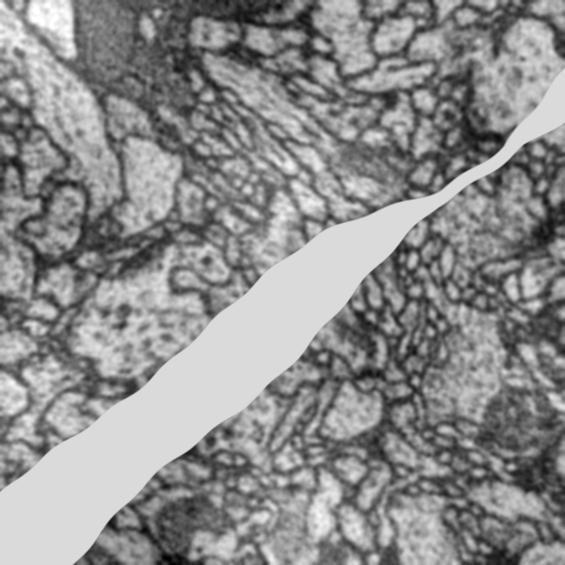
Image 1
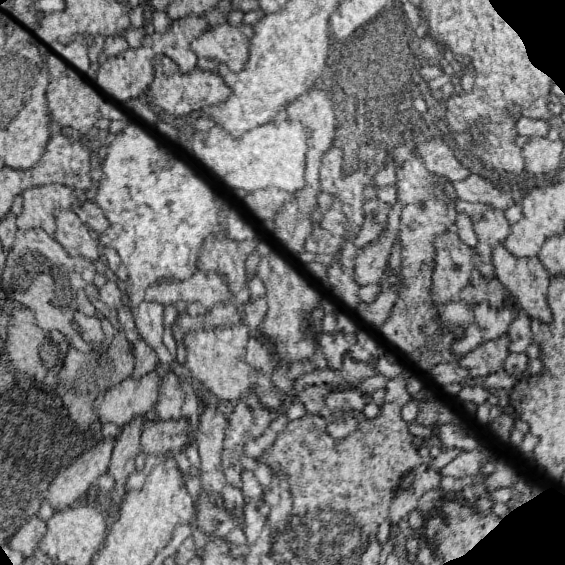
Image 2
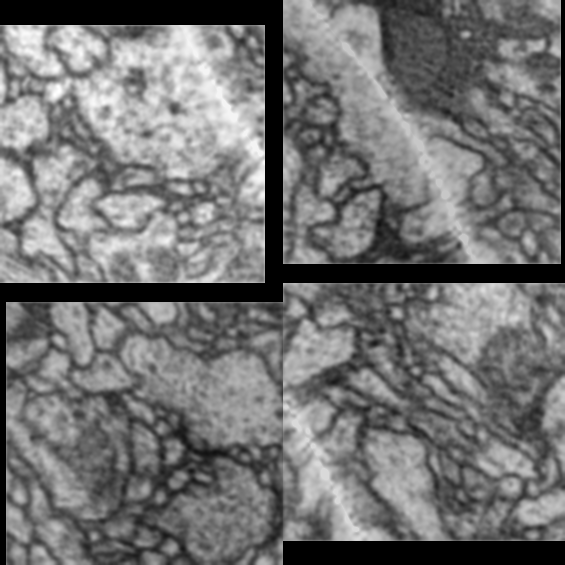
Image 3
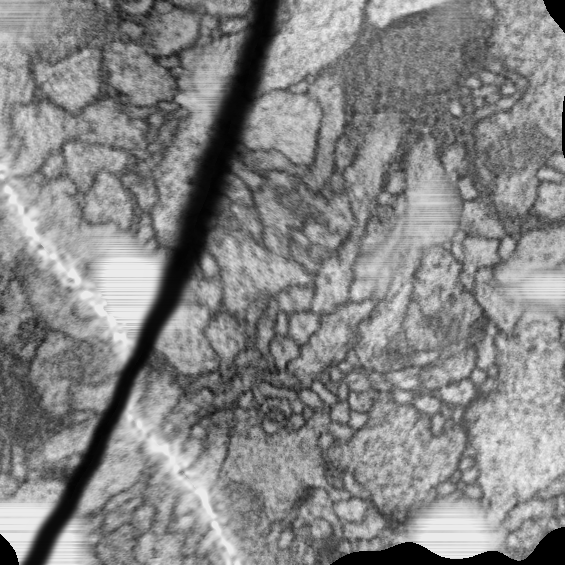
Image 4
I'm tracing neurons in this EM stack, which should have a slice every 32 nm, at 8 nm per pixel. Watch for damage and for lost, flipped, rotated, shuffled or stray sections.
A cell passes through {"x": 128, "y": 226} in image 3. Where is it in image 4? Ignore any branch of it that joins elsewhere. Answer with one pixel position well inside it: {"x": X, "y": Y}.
{"x": 107, "y": 202}

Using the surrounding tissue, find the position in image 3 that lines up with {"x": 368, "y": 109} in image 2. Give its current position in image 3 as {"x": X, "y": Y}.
{"x": 446, "y": 80}

